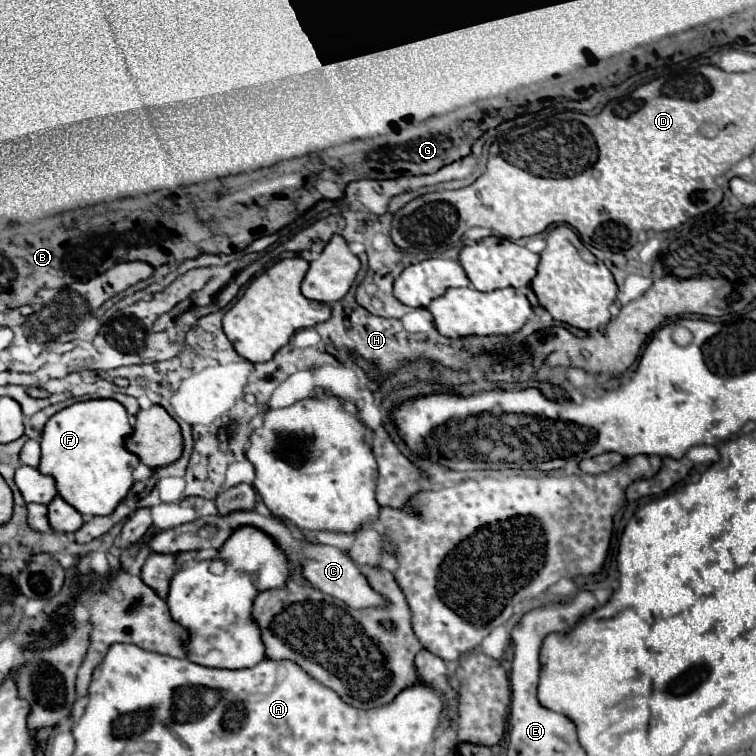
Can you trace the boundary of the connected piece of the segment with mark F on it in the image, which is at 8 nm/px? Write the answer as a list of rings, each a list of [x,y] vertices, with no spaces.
[[[91,399],[73,403],[55,413],[41,437],[39,471],[55,479],[59,497],[83,515],[111,515],[115,505],[133,485],[133,469],[139,459],[123,445],[131,433],[127,411],[115,399]]]

